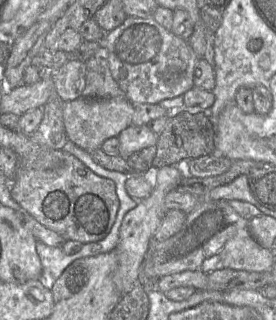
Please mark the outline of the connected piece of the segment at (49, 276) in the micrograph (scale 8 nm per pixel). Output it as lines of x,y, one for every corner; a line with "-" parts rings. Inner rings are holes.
39,240
36,242
36,250
43,268
43,273
39,280
41,280
41,282
51,291
54,282
75,260
110,252
105,250
97,254
78,257
77,253
74,255
67,255
63,252
61,247
48,246

